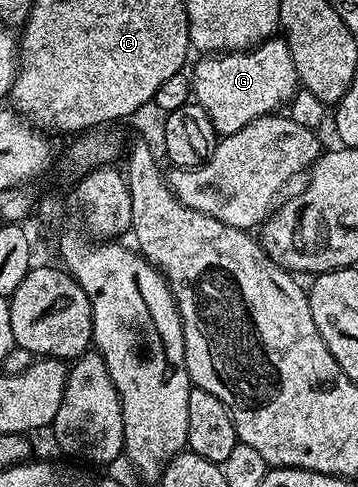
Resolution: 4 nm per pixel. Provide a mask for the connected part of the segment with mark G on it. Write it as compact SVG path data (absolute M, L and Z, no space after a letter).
M272 38L261 41L260 44L247 51L221 52L218 54L207 54L195 64L195 69L190 69L191 90L194 103L202 106L213 122L216 133L220 137L232 136L241 130L241 126L249 126L262 116L269 116L280 111L282 104L287 104L294 94L295 88L300 87L299 75L293 66L293 54L289 50L286 40Z

